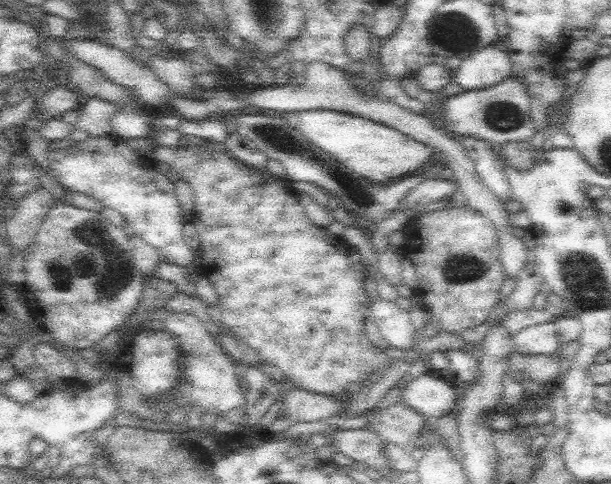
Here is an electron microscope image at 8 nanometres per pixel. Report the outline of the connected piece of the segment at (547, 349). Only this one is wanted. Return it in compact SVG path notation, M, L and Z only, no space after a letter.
M555 320L528 326L514 336L514 341L516 352L524 356L537 354L550 356L560 350Z

